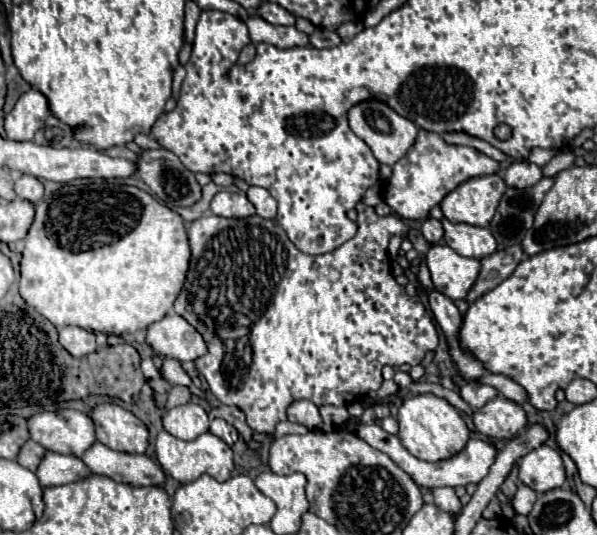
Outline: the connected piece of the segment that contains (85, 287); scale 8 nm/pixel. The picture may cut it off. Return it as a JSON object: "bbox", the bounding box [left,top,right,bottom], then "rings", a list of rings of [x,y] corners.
{"bbox":[20,182,190,334],"rings":[[[76,182],[76,184],[64,184],[60,190],[54,194],[44,196],[36,204],[36,218],[30,226],[30,232],[24,240],[24,250],[22,250],[22,264],[20,264],[20,296],[36,308],[42,316],[46,316],[56,328],[62,326],[80,326],[90,332],[104,332],[104,334],[124,334],[124,332],[136,332],[142,330],[166,316],[166,312],[172,308],[176,296],[180,294],[186,272],[190,266],[190,244],[188,244],[188,234],[184,228],[184,220],[180,214],[170,210],[168,206],[160,204],[154,196],[148,192],[136,188],[136,186],[126,186],[126,184],[114,184],[114,182]]]}

